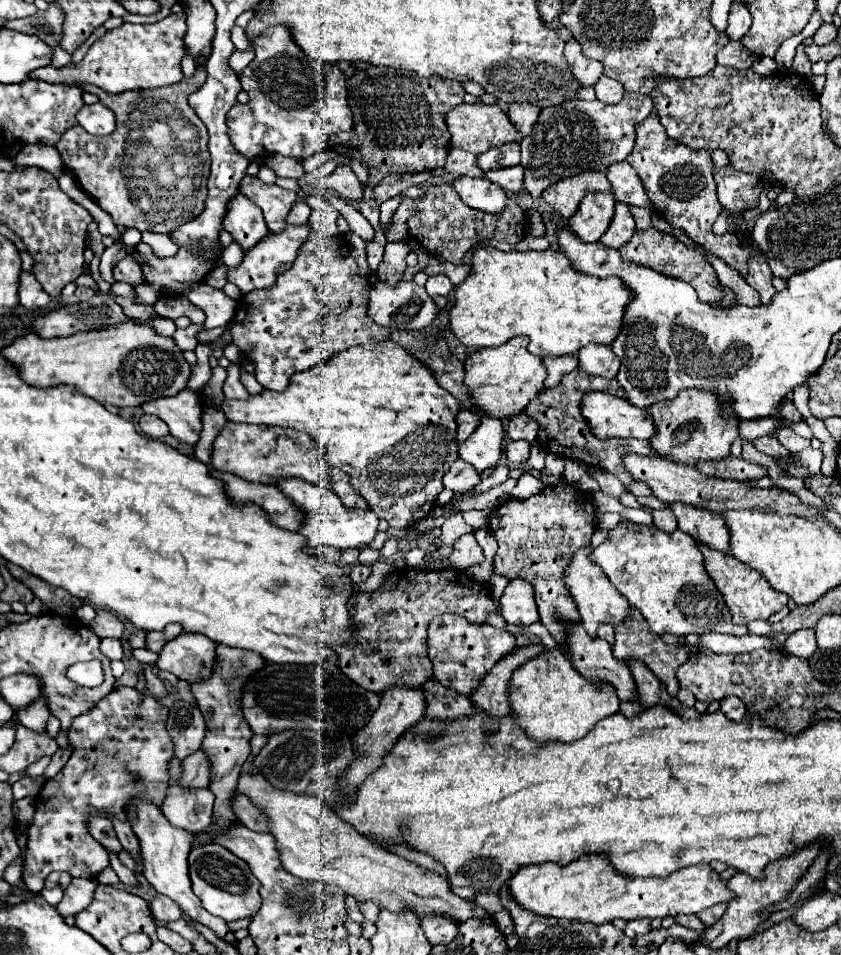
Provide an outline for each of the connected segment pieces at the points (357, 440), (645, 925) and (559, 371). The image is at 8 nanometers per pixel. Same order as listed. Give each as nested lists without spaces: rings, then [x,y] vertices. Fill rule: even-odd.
[[[392,340],[342,350],[310,370],[294,374],[284,392],[264,390],[260,394],[250,394],[248,400],[224,400],[222,410],[230,422],[308,432],[324,446],[328,468],[346,470],[352,488],[368,502],[370,510],[396,530],[406,530],[430,514],[436,496],[444,490],[442,476],[458,458],[454,418],[460,410],[460,402],[438,386],[432,372],[422,362],[414,360]]]
[[[630,920],[630,922],[626,922],[624,934],[628,938],[636,938],[636,936],[642,936],[646,932],[650,932],[650,920]]]
[[[546,356],[546,360],[542,358],[542,364],[548,372],[546,380],[544,380],[544,388],[554,388],[560,384],[562,376],[566,376],[568,372],[578,368],[578,360],[576,356],[558,356],[558,358],[550,358]]]

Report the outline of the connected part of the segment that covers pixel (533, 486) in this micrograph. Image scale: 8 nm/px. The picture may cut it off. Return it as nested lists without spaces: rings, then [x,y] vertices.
[[[524,474],[524,476],[518,478],[518,484],[510,492],[510,496],[514,496],[514,498],[528,498],[528,496],[538,494],[540,490],[544,490],[544,484],[534,474]]]

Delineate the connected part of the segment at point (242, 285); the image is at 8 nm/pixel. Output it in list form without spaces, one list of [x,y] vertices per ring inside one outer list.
[[[304,224],[304,226],[286,226],[278,234],[268,232],[266,240],[262,240],[262,244],[256,244],[256,248],[250,248],[250,252],[244,252],[244,258],[242,258],[240,266],[228,268],[226,280],[236,284],[242,294],[248,294],[248,292],[260,290],[260,288],[270,288],[276,282],[276,278],[278,278],[276,268],[280,264],[292,264],[294,262],[294,258],[298,254],[298,248],[310,236],[310,232],[312,232],[310,224]]]

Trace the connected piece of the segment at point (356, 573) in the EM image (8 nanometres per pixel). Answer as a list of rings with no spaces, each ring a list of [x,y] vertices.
[[[354,564],[352,568],[350,568],[350,580],[352,580],[352,584],[360,584],[360,582],[364,582],[368,576],[370,576],[370,572],[372,572],[372,568],[370,566],[362,566],[362,564]]]

